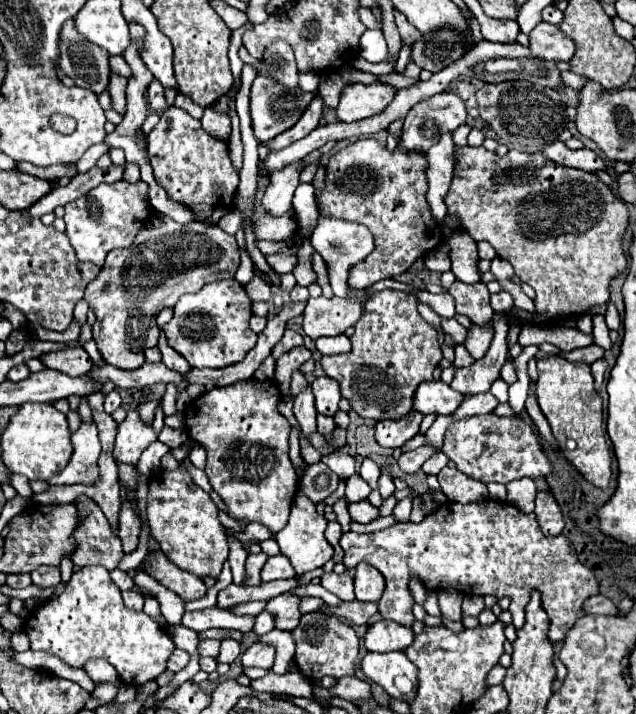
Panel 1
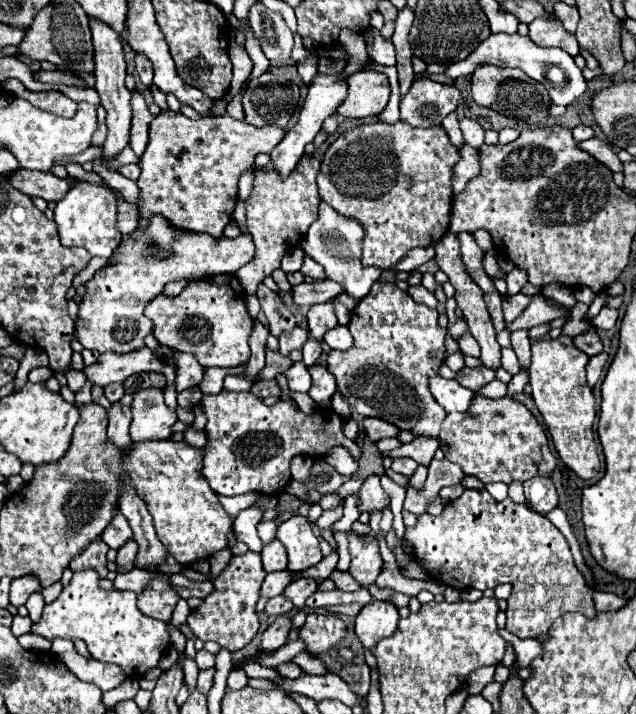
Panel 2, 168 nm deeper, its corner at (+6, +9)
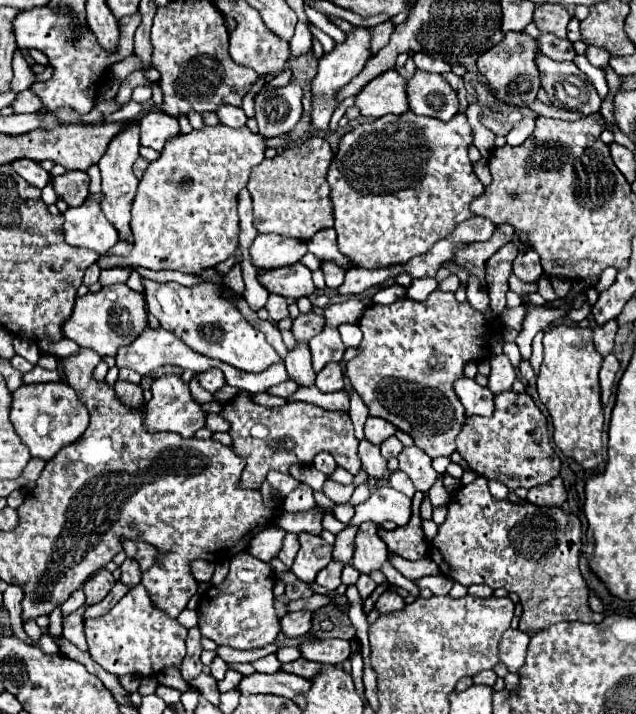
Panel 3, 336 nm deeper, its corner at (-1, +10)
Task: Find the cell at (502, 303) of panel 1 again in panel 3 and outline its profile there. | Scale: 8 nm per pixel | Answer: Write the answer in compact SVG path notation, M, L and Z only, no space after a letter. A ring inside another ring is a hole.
M531 248L519 252L517 260L513 262L513 272L523 282L537 282L543 274L539 264L539 254L535 254Z

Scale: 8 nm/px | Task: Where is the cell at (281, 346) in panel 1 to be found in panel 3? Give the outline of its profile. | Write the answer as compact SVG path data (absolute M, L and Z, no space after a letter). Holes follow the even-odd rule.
M269 294L269 300L265 304L269 318L273 322L281 322L283 318L289 318L289 310L287 310L287 298L277 296L277 294Z

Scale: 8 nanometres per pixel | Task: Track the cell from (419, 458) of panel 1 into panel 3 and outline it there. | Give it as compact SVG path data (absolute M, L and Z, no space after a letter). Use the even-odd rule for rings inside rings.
M417 446L403 448L399 458L399 470L403 470L417 490L429 490L437 478L437 472L431 466L431 458Z

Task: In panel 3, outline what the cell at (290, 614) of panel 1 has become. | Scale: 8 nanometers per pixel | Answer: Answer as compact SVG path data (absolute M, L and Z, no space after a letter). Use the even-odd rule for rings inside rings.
M329 562L315 578L315 582L327 590L335 590L339 584L341 584L341 570L343 570L343 564L339 562Z

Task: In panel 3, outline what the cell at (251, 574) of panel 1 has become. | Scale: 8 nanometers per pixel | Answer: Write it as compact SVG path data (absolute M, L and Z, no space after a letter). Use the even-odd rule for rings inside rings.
M239 552L231 558L231 570L221 586L207 590L201 596L197 614L199 630L205 638L237 650L263 648L273 644L279 634L279 618L273 608L275 574L269 562L263 562L249 552Z

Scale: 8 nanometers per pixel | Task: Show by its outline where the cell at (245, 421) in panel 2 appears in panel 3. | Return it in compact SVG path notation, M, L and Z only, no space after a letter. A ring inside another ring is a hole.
M239 390L237 396L223 406L219 416L225 418L231 426L231 448L245 460L239 488L259 490L271 470L289 474L293 464L309 464L319 452L333 454L335 462L347 468L351 474L357 474L361 468L361 460L357 456L359 440L353 434L353 424L347 412L329 412L307 402L287 402L281 408L265 408L257 404L249 392ZM255 428L265 428L265 432L255 434Z

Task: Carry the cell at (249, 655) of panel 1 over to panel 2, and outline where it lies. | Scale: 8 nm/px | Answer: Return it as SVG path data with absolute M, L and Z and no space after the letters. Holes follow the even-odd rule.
M276 617L276 621L262 633L262 649L278 649L286 643L292 629L292 617Z

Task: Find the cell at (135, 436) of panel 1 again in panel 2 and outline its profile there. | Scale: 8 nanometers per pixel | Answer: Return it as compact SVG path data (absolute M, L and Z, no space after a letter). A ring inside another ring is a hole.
M146 387L134 393L130 437L134 443L152 439L170 439L172 425L178 421L174 409L164 403L164 389Z

